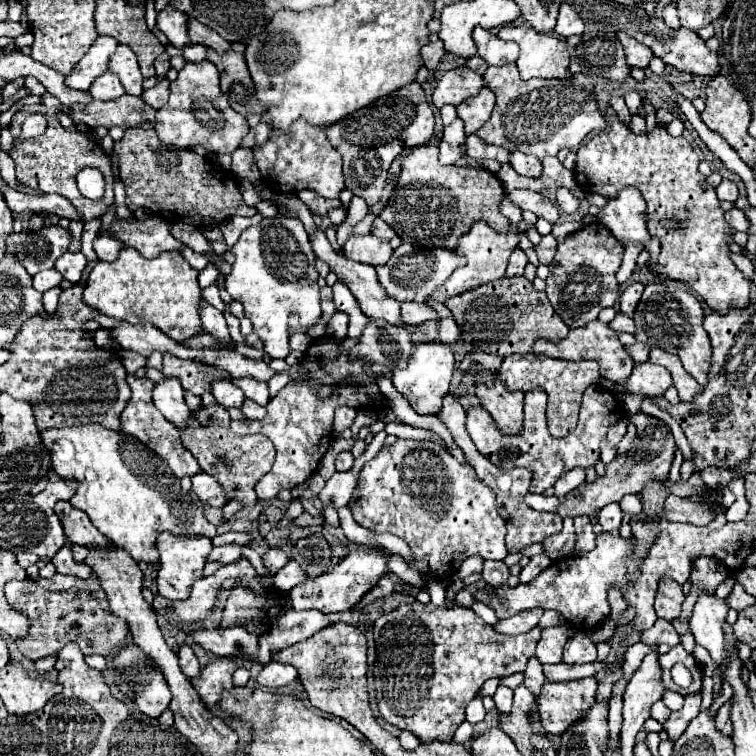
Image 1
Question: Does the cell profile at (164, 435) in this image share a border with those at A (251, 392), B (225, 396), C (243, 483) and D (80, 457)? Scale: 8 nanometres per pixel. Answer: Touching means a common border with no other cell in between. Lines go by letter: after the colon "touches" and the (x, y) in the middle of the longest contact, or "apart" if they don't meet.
A: apart
B: apart
C: touches (188, 450)
D: touches (152, 451)

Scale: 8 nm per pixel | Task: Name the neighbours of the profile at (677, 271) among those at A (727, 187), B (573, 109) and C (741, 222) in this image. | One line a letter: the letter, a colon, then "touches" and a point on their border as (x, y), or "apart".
A: touches (716, 194)
B: touches (608, 122)
C: touches (728, 222)

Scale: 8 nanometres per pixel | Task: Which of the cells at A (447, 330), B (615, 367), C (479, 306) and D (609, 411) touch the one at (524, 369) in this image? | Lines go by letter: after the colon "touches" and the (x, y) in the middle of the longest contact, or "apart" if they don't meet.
A: apart
B: touches (572, 360)
C: touches (518, 353)
D: touches (546, 408)

